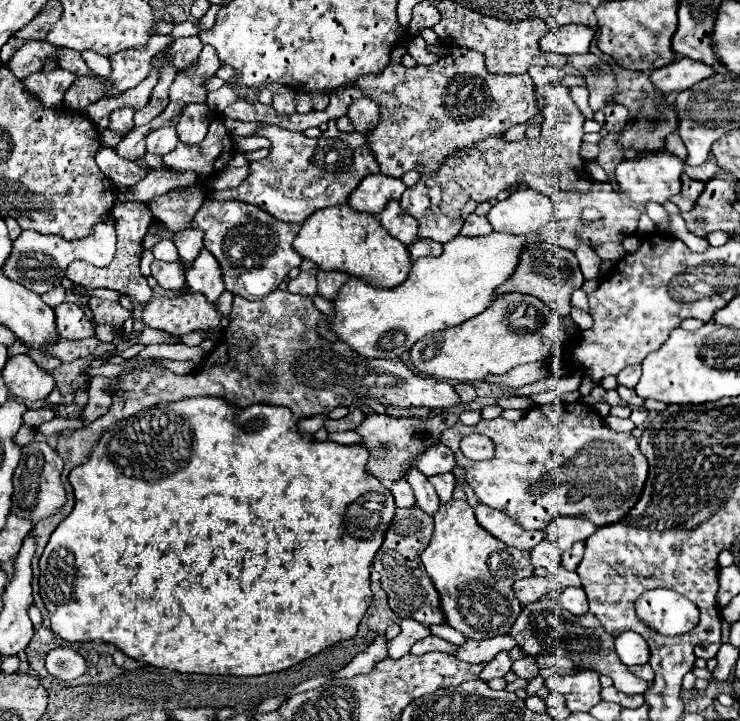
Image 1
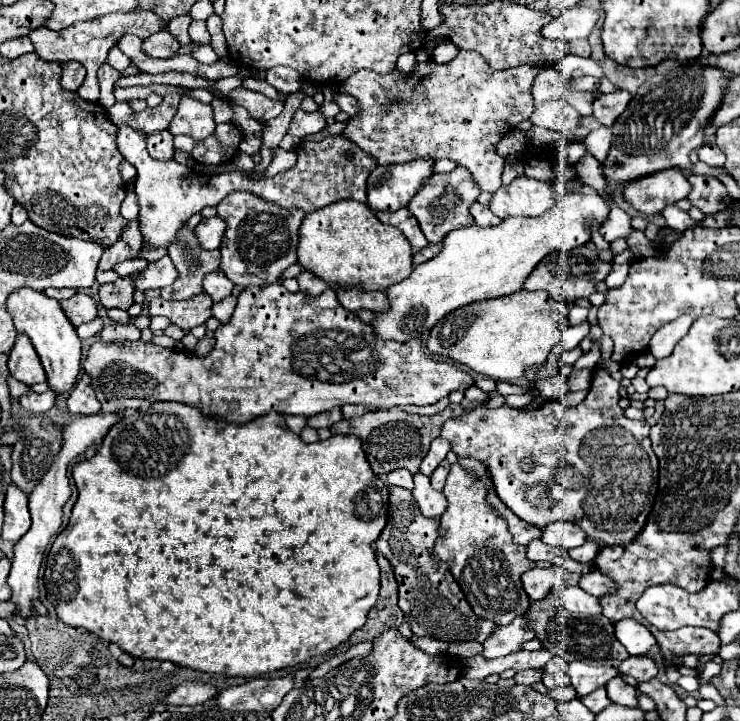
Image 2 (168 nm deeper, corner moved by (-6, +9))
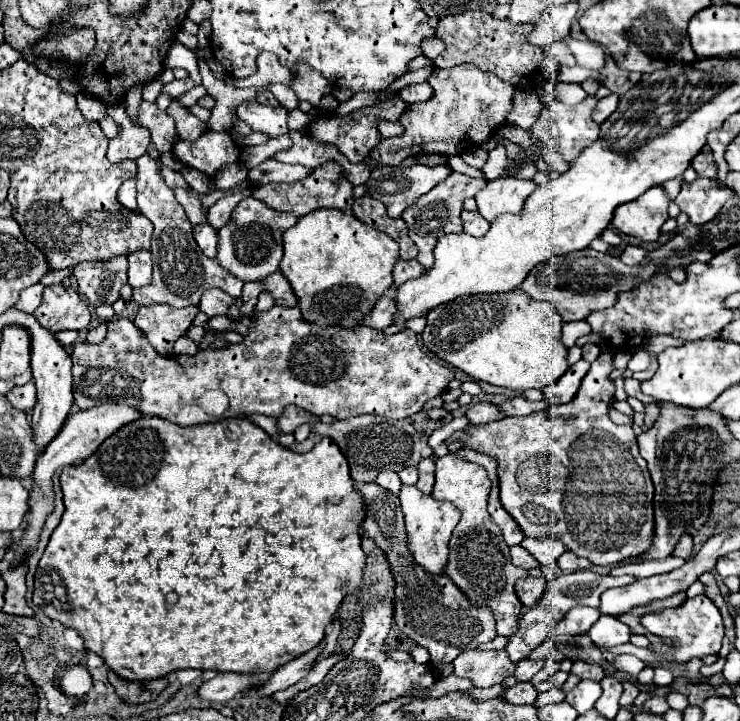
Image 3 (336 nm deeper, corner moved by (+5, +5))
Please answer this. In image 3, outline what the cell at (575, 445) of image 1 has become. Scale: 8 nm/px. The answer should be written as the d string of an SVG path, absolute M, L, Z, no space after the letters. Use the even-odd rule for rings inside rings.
M602 351L598 355L596 361L592 361L592 367L590 371L586 373L582 385L580 385L580 391L576 393L576 397L566 403L566 405L558 405L556 407L556 419L552 419L548 415L548 411L536 411L532 415L526 415L526 417L504 417L500 421L492 421L492 423L486 423L486 425L470 425L468 431L456 431L448 443L460 439L464 441L464 447L470 447L470 449L476 449L476 451L482 451L482 453L488 453L492 455L496 461L498 461L498 477L500 477L500 499L502 499L502 505L504 509L514 517L514 521L520 525L520 529L524 531L526 537L554 537L554 539L560 539L564 541L566 549L572 551L574 555L578 557L586 557L590 563L594 565L614 565L622 559L628 559L628 557L636 557L636 555L642 555L650 545L652 545L652 539L654 539L654 503L652 503L652 497L654 497L654 487L652 487L652 479L650 479L650 473L646 469L646 461L638 455L638 445L636 445L636 437L634 437L634 431L628 429L626 425L616 425L610 421L610 415L608 415L608 405L612 403L614 399L614 383L610 381L610 373L614 369L612 365L612 357L614 357L614 351ZM584 427L616 427L612 429L610 433L604 433L600 435L598 429L592 429L592 431L586 431L584 433Z

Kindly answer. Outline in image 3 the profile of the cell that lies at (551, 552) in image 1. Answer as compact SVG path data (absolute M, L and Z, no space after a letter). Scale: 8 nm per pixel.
M516 545L516 547L510 547L510 551L512 551L512 563L514 563L516 567L524 567L524 569L540 567L540 563L538 563L524 547Z

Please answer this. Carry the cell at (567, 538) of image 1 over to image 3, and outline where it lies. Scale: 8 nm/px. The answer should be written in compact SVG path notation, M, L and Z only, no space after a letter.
M546 537L546 539L524 539L520 543L542 567L556 567L560 555L566 551L564 543L560 539L552 539L552 537Z

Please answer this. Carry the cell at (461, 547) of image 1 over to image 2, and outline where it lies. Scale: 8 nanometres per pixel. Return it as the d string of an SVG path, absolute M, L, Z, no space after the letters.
M451 465L443 495L447 497L447 509L439 519L439 539L433 547L435 557L449 565L451 575L479 619L507 625L515 617L525 615L529 597L521 585L521 573L535 567L535 563L527 559L527 547L513 543L507 523L485 503L485 487L461 465Z

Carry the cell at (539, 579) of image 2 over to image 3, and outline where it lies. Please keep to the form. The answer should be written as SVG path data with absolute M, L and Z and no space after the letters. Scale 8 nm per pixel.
M526 577L526 579L516 581L516 595L528 607L536 605L544 597L544 591L546 591L546 579L544 577Z

